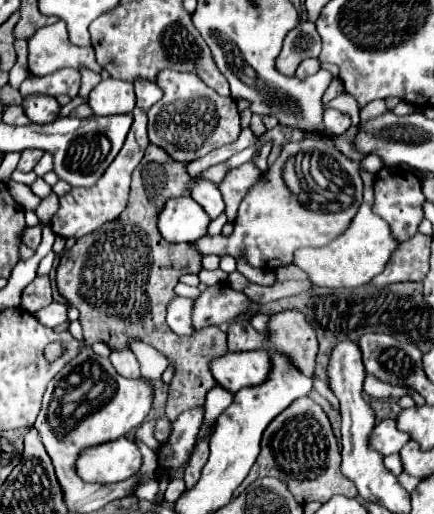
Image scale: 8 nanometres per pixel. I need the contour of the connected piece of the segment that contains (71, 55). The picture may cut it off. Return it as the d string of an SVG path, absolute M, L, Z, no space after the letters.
M63 21L39 29L29 43L29 71L35 75L49 75L65 67L87 67L95 73L101 71L91 47L77 47L69 41Z

